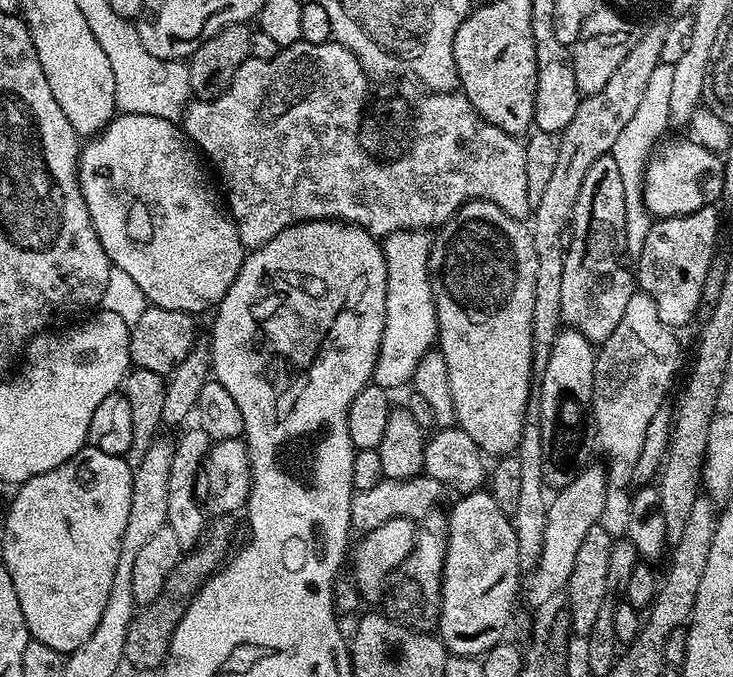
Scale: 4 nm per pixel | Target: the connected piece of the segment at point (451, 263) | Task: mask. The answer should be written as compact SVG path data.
M469 200L445 224L439 225L437 232L440 233L435 233L428 259L428 277L436 307L438 350L446 358L446 374L450 374L450 394L454 394L456 424L462 430L466 430L466 434L470 434L470 438L474 438L474 442L480 447L481 452L492 458L506 456L519 449L524 429L524 415L534 396L532 319L534 318L534 274L538 274L538 258L534 254L532 234L525 221L514 219L510 214L506 214L506 210L502 210L489 200Z

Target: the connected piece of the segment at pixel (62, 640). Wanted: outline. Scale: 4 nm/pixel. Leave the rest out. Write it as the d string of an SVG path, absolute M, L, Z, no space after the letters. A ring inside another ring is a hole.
M85 446L78 454L74 454L62 466L50 470L46 474L31 476L15 489L16 497L8 508L8 517L4 520L4 556L2 562L6 570L10 570L10 578L14 578L14 590L18 594L18 603L22 606L22 614L26 618L28 635L33 640L51 646L61 654L71 654L94 634L94 626L98 626L98 618L102 618L102 610L106 610L106 598L110 598L110 586L114 582L114 570L118 570L118 554L122 550L122 538L126 530L126 518L130 518L130 502L132 501L132 474L134 469L123 456L102 454L102 450Z

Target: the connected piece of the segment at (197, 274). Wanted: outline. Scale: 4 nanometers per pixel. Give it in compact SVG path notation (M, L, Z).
M129 112L117 114L112 117L111 122L103 130L91 137L80 149L80 189L84 195L86 206L90 210L90 218L94 222L94 230L98 234L98 240L102 242L102 250L106 250L113 268L126 270L126 274L130 274L130 278L134 278L134 282L138 282L138 290L142 290L149 305L193 314L204 312L207 308L209 311L215 309L226 294L226 290L230 290L234 278L238 278L238 270L244 261L246 249L240 240L236 224L222 203L221 193L218 188L218 193L216 193L216 188L212 185L207 170L209 171L201 153L197 151L192 141L184 135L184 129L177 121L154 118L150 114L130 114Z

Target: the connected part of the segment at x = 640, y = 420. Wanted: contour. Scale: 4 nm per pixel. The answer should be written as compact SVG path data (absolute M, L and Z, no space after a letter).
M636 290L633 291L630 302L626 302L626 310L622 313L614 334L610 334L610 338L599 345L592 387L592 423L596 425L594 444L598 452L608 459L606 471L609 485L613 489L633 483L632 471L638 462L638 454L642 454L642 442L646 438L650 418L654 418L654 414L658 414L658 410L665 405L664 398L680 368L680 344L676 341L676 336L673 329L666 327L656 317L656 307L650 294Z

